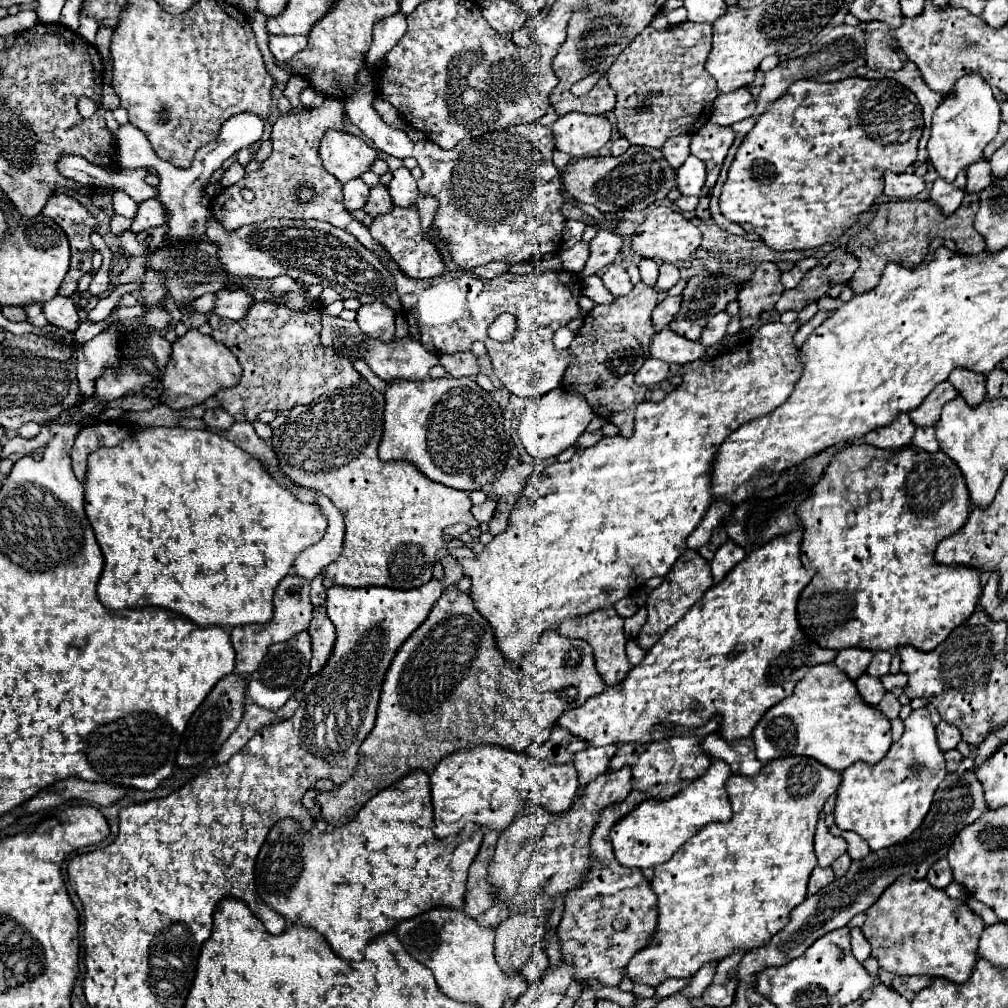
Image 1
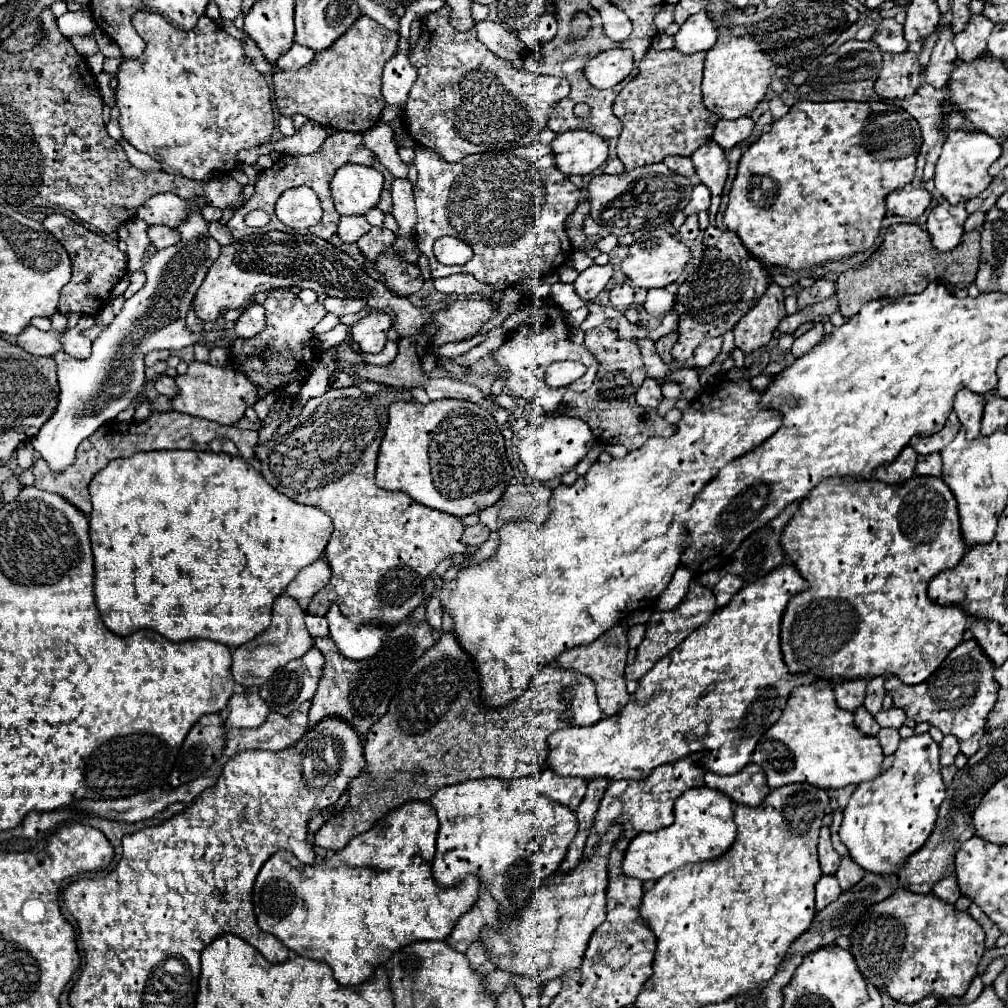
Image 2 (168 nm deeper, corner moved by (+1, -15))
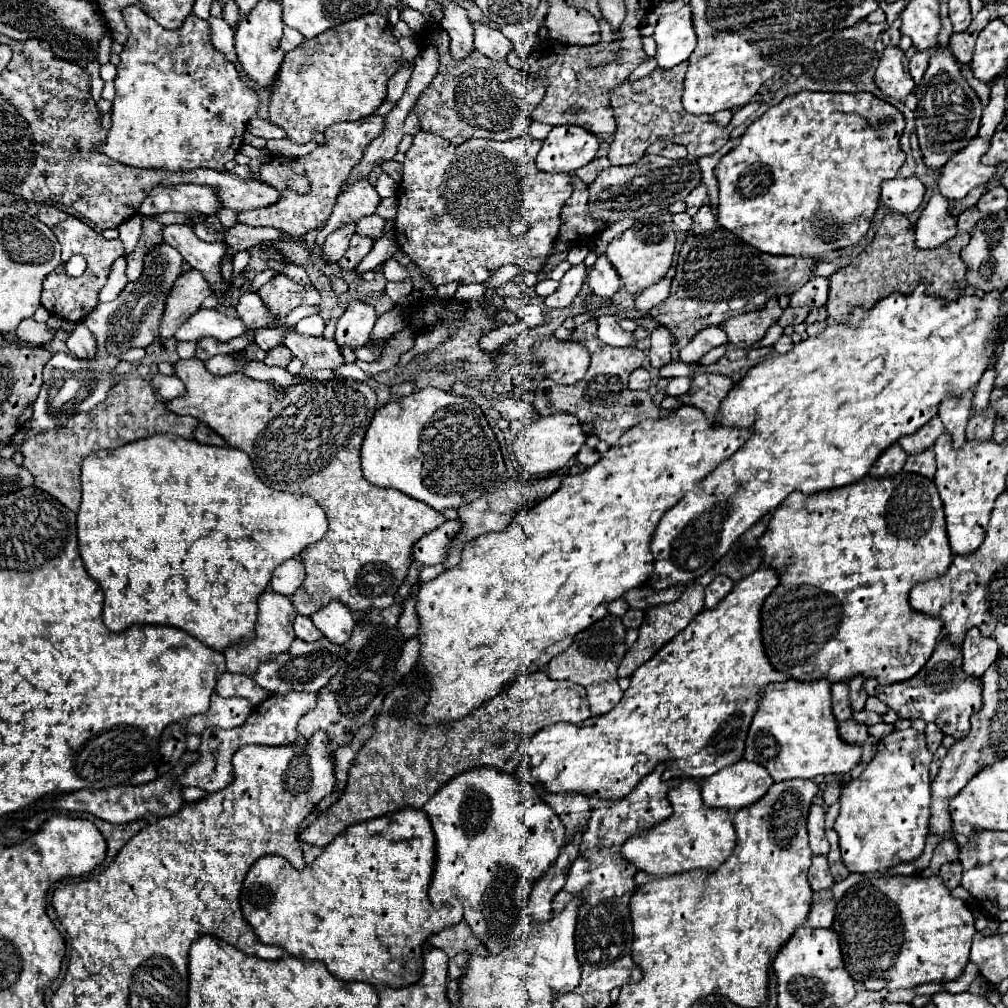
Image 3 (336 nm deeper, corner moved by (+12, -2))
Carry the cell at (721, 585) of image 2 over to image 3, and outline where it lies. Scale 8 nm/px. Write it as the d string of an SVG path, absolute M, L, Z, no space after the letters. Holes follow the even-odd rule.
M724 575L714 577L714 581L706 587L706 603L704 603L704 607L706 607L706 609L716 607L716 605L732 591L732 587L734 587L732 579L728 579L728 577L724 577Z

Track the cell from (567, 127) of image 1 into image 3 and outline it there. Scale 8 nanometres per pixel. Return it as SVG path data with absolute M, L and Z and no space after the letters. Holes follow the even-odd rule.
M578 125L554 127L538 153L538 169L548 173L572 173L588 165L596 157L598 147L598 137Z

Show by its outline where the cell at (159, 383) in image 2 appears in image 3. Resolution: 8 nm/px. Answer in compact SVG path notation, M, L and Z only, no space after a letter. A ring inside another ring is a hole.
M160 373L154 375L152 387L158 391L158 395L160 395L164 401L176 399L176 397L184 395L184 391L186 391L184 383L182 383L178 377L174 377L174 375L172 375L172 377L164 377L164 375L160 375Z

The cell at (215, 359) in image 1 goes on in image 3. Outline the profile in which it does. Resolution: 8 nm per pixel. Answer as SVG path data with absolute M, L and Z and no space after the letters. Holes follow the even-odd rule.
M182 359L176 363L176 375L184 381L186 385L186 395L180 397L180 399L172 399L172 401L166 401L164 405L168 407L168 411L172 413L180 413L180 415L192 415L196 417L198 421L202 421L204 425L208 425L212 431L216 431L220 437L226 439L226 443L234 449L240 449L244 451L254 469L256 469L256 475L272 489L276 491L286 491L286 493L300 493L300 495L308 495L312 497L314 501L318 501L318 505L324 509L326 517L328 517L328 531L326 535L316 541L314 545L308 545L302 553L300 553L300 561L304 563L306 567L306 579L302 583L302 591L304 593L294 593L292 595L292 605L296 607L296 611L300 615L312 615L316 613L320 607L324 607L326 603L330 603L332 599L338 599L342 601L346 607L350 607L350 611L370 611L370 607L378 607L378 609L386 609L386 607L392 607L396 603L396 593L398 593L398 587L404 583L404 575L408 573L408 567L412 565L412 547L418 539L422 539L422 535L426 535L428 531L432 531L434 527L440 527L440 523L444 523L444 515L438 513L436 509L424 505L422 501L418 499L412 499L396 489L380 489L376 485L370 485L364 477L362 477L362 471L360 471L360 445L362 445L362 439L364 439L364 433L374 417L374 411L376 411L376 395L374 391L366 385L366 383L360 383L360 381L354 381L354 379L344 379L344 377L336 377L336 379L330 379L330 381L304 381L304 383L298 383L294 385L292 389L288 387L284 393L280 389L274 389L270 383L264 383L264 381L258 381L242 375L242 373L234 373L234 375L226 375L226 377L216 377L212 373L206 371L204 363L200 359Z

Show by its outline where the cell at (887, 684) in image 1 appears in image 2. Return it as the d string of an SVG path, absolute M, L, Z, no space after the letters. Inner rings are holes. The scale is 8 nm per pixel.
M891 706L889 710L879 710L875 714L875 720L879 722L879 726L891 726L891 728L901 728L905 722L905 712L901 708Z

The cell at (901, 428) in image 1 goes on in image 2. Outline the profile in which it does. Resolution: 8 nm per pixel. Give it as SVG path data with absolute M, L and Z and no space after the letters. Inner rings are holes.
M907 446L891 464L877 468L875 478L881 482L887 482L887 484L903 482L915 474L915 462L917 462L917 452L911 446Z

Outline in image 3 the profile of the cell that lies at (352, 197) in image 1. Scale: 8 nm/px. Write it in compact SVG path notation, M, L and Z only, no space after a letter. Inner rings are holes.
M350 223L350 225L340 227L340 229L336 229L334 233L328 235L328 239L322 247L322 259L326 263L338 263L344 257L344 251L348 249L348 241L350 241L354 229L356 229L356 225Z

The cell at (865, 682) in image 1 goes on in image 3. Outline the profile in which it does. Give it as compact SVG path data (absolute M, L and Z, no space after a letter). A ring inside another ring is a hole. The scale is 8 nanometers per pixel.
M844 721L838 725L838 733L840 733L840 739L846 741L846 743L852 743L852 745L862 745L866 739L868 739L868 733L866 733L866 725L860 725L856 721Z

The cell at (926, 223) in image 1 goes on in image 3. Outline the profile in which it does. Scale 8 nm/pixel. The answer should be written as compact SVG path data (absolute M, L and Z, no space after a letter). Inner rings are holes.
M888 213L882 225L878 227L872 245L868 245L864 253L860 253L848 267L836 271L830 277L830 297L826 305L828 315L834 321L848 323L848 317L856 305L872 309L876 301L892 293L910 295L916 289L918 281L920 283L924 281L928 295L938 295L942 299L964 297L960 293L968 287L968 283L966 283L966 265L960 259L960 251L962 247L968 245L968 241L970 241L968 233L958 233L942 247L920 251L914 245L914 227L910 225L910 221L900 213Z

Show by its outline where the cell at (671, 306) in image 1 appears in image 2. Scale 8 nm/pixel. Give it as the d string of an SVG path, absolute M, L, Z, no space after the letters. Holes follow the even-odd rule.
M673 330L673 332L669 332L667 336L663 336L663 338L659 338L657 342L655 342L655 348L657 348L657 352L659 352L659 356L663 358L663 360L673 360L671 358L671 346L675 344L675 340L677 340L677 330Z

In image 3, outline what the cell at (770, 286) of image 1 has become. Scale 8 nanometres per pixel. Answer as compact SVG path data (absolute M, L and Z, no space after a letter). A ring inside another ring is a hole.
M772 299L768 303L768 307L764 307L760 311L752 311L748 315L736 315L736 317L728 319L728 323L724 323L724 331L732 345L748 349L766 335L768 327L774 325L780 315L782 315L782 309L780 309L778 301Z

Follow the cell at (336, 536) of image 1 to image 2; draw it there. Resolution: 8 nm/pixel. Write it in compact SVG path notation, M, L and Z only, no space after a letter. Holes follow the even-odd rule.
M319 558L317 562L305 566L287 586L287 594L295 600L313 598L331 578L331 566L325 558Z

